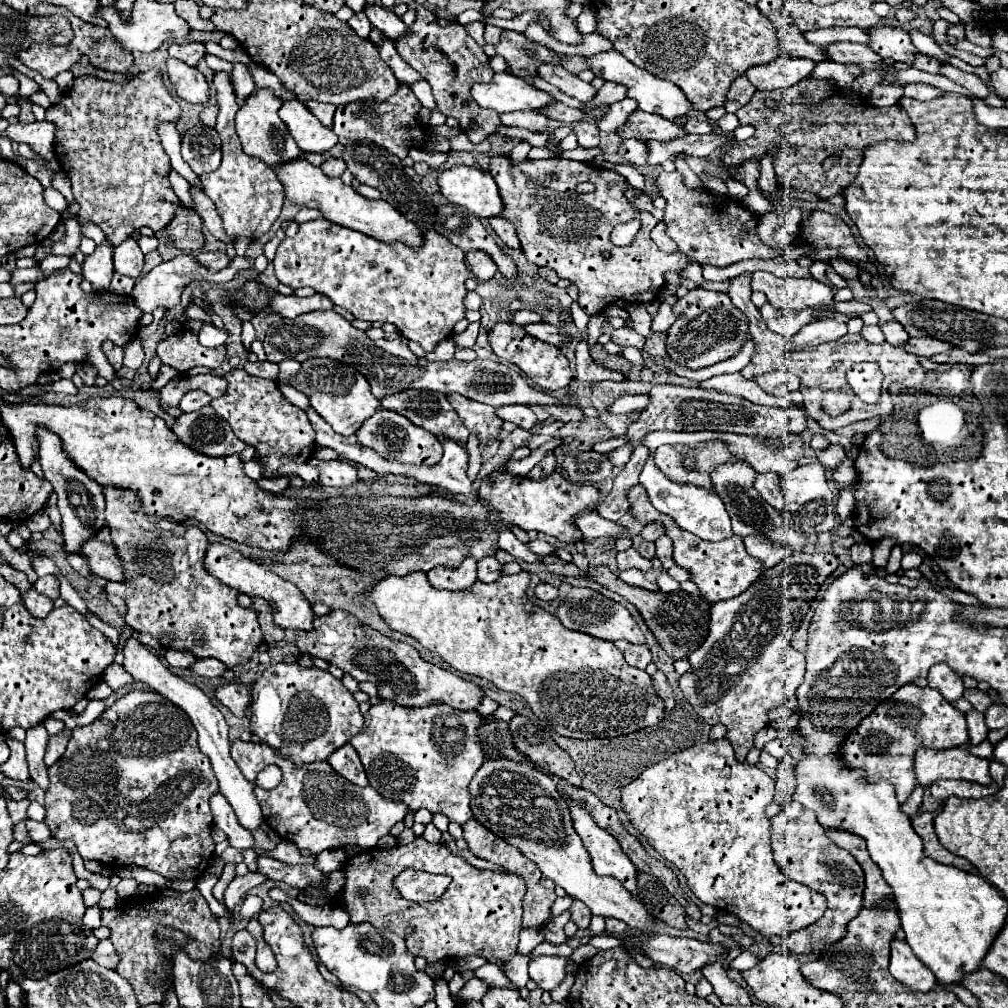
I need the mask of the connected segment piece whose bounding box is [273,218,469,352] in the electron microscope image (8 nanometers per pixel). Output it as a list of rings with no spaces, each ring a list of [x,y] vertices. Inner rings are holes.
[[[325,218],[305,222],[299,226],[297,236],[283,238],[275,254],[275,274],[277,280],[285,286],[303,288],[309,286],[315,292],[329,296],[333,304],[347,308],[355,318],[369,322],[391,322],[397,326],[403,338],[417,342],[425,352],[433,352],[435,346],[453,334],[453,326],[463,318],[465,306],[463,298],[467,294],[465,280],[469,270],[465,264],[465,252],[455,248],[445,236],[429,230],[423,234],[425,244],[421,250],[413,250],[401,242],[383,244],[379,240],[367,238],[355,230],[331,224]]]

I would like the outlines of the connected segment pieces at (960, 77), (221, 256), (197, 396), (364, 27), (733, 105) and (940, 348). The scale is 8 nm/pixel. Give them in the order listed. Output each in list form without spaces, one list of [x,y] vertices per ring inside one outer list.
[[[945,64],[943,68],[939,68],[939,74],[947,76],[947,78],[949,78],[949,80],[953,80],[955,84],[959,84],[959,86],[967,88],[969,92],[973,92],[973,94],[975,94],[975,96],[979,96],[979,98],[985,98],[985,96],[989,94],[987,84],[985,84],[979,76],[967,74],[967,72],[963,72],[963,70],[959,70],[959,68],[951,66],[951,64]]]
[[[199,252],[197,258],[203,266],[207,266],[211,270],[223,270],[231,262],[231,258],[225,252]]]
[[[189,390],[181,400],[179,400],[179,408],[183,412],[195,412],[199,410],[203,404],[209,404],[209,394],[205,394],[203,390]]]
[[[365,12],[355,14],[351,20],[347,20],[347,24],[349,24],[349,26],[355,30],[355,34],[357,34],[357,36],[361,36],[361,38],[367,38],[367,36],[369,36],[369,32],[371,32],[371,22],[367,20]]]
[[[739,76],[739,80],[735,80],[735,84],[731,84],[729,92],[727,92],[727,100],[723,104],[725,112],[737,112],[743,104],[747,104],[753,96],[755,88],[751,86],[751,82],[747,80],[747,76]]]
[[[909,338],[907,344],[903,344],[903,348],[907,348],[907,352],[911,352],[915,356],[931,358],[935,354],[949,352],[953,346],[951,344],[943,344],[941,340],[935,340],[935,338]]]

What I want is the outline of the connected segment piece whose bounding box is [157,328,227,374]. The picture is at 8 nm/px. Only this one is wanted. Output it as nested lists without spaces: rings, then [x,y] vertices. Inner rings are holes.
[[[181,328],[167,340],[159,342],[157,354],[163,360],[163,364],[175,368],[179,374],[185,374],[195,366],[219,368],[225,360],[227,348],[205,348],[199,344],[197,334],[191,334],[185,328]]]

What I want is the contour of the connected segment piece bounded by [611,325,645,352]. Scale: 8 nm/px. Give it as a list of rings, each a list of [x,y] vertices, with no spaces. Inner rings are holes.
[[[624,325],[623,328],[619,328],[619,330],[615,330],[615,336],[611,336],[611,342],[619,344],[621,348],[633,346],[633,348],[637,348],[637,350],[641,350],[641,352],[643,352],[643,348],[645,348],[645,338],[639,336],[635,330],[631,330],[628,325]]]

